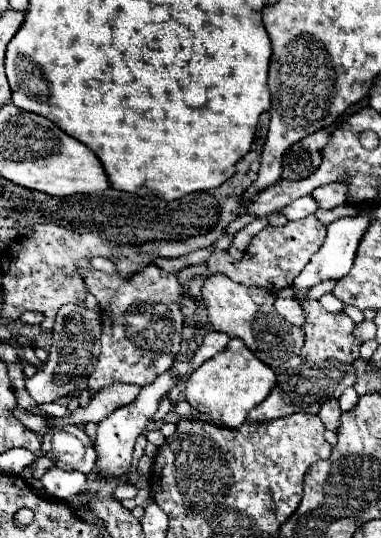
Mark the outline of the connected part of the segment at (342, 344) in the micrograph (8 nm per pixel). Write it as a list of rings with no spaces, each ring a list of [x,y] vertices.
[[[305,301],[303,309],[307,315],[307,323],[303,327],[307,339],[301,349],[301,357],[305,361],[315,363],[321,359],[337,359],[341,363],[353,363],[355,359],[359,359],[359,345],[361,343],[353,337],[355,323],[351,321],[351,317],[347,317],[345,313],[327,313],[319,301]]]

